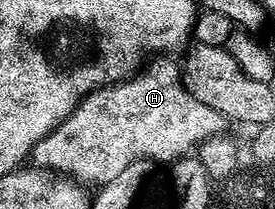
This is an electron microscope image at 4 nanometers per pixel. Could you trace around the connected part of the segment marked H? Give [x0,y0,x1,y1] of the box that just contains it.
[32,57,223,188]

